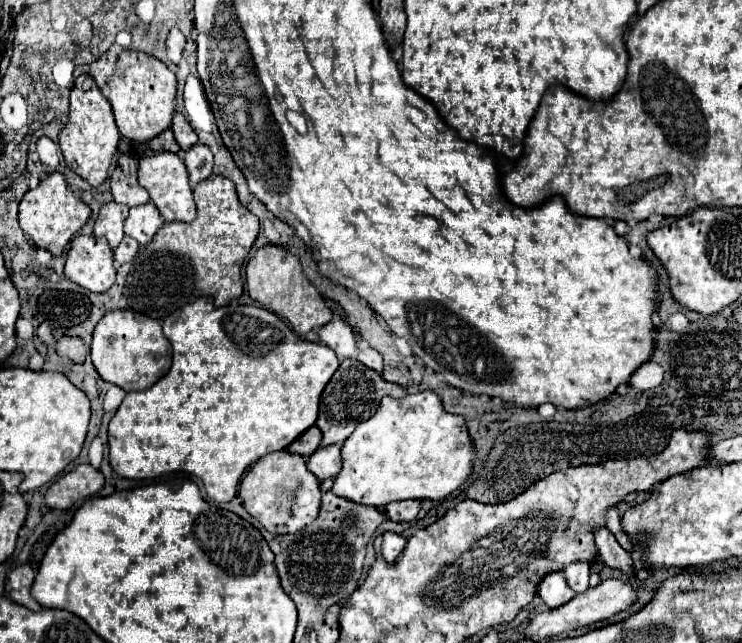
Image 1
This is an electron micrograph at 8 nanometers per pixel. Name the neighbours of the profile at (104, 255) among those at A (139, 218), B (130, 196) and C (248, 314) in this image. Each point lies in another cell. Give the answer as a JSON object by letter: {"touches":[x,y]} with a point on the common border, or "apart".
{"A":"apart","B":"apart","C":"apart"}

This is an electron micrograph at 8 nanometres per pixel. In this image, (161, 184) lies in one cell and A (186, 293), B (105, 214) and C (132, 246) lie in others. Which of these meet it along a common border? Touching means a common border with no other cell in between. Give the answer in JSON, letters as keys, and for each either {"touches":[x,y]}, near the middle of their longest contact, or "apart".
{"A":{"touches":[195,207]},"B":"apart","C":"apart"}

